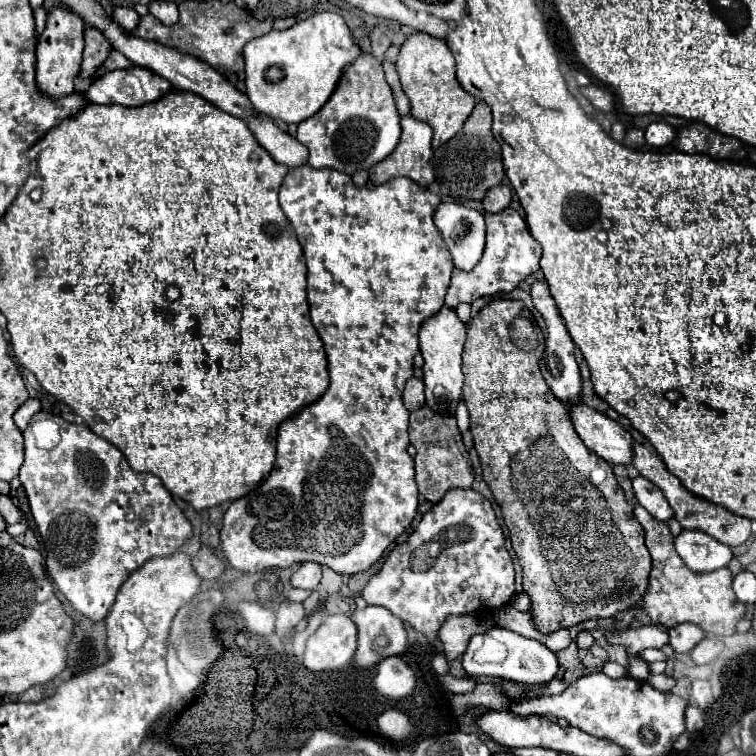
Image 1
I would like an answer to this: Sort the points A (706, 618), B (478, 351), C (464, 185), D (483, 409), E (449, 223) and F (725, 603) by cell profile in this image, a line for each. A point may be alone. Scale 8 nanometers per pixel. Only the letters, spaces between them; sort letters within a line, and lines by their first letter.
A F
B D
C
E

